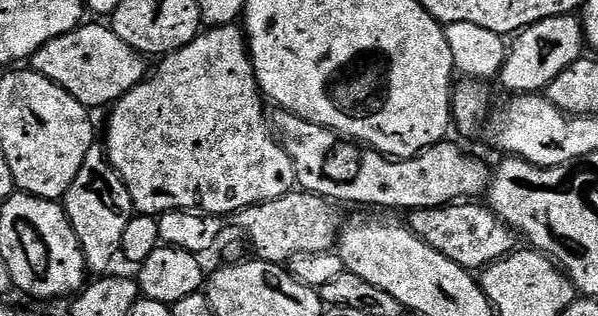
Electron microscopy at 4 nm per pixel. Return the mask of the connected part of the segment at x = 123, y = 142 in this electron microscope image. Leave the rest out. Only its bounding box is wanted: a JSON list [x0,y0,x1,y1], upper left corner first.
[105,25,296,216]

